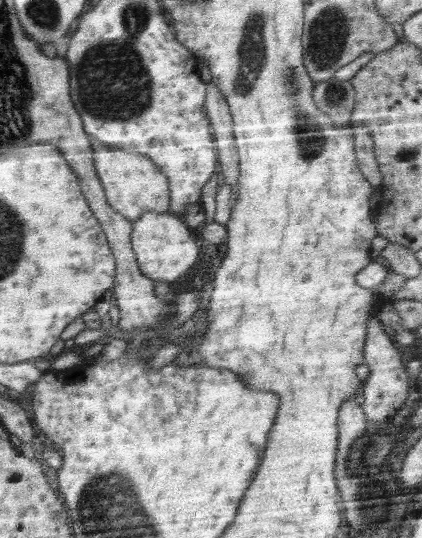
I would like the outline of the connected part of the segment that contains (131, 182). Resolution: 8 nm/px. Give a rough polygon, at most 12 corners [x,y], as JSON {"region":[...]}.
{"region":[[94,144],[108,204],[135,222],[170,210],[170,181],[138,152]]}

